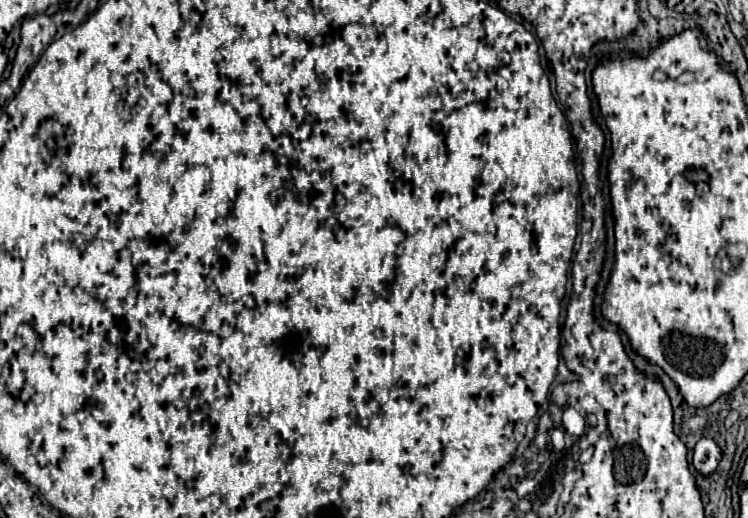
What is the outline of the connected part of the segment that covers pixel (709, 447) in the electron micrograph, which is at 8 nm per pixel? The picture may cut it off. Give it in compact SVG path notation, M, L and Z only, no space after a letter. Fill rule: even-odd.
M699 438L693 448L693 468L707 476L711 474L721 460L721 448L711 438Z

